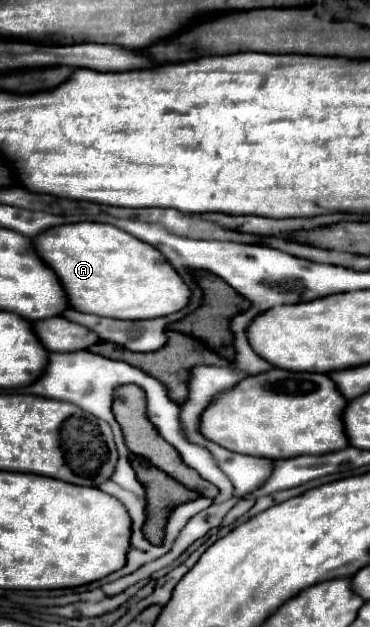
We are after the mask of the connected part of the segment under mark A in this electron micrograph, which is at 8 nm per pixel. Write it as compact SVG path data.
M78 222L46 230L34 244L46 264L66 286L70 306L82 312L108 312L108 318L148 320L180 312L190 304L192 292L172 264L154 246L128 232L98 222Z

